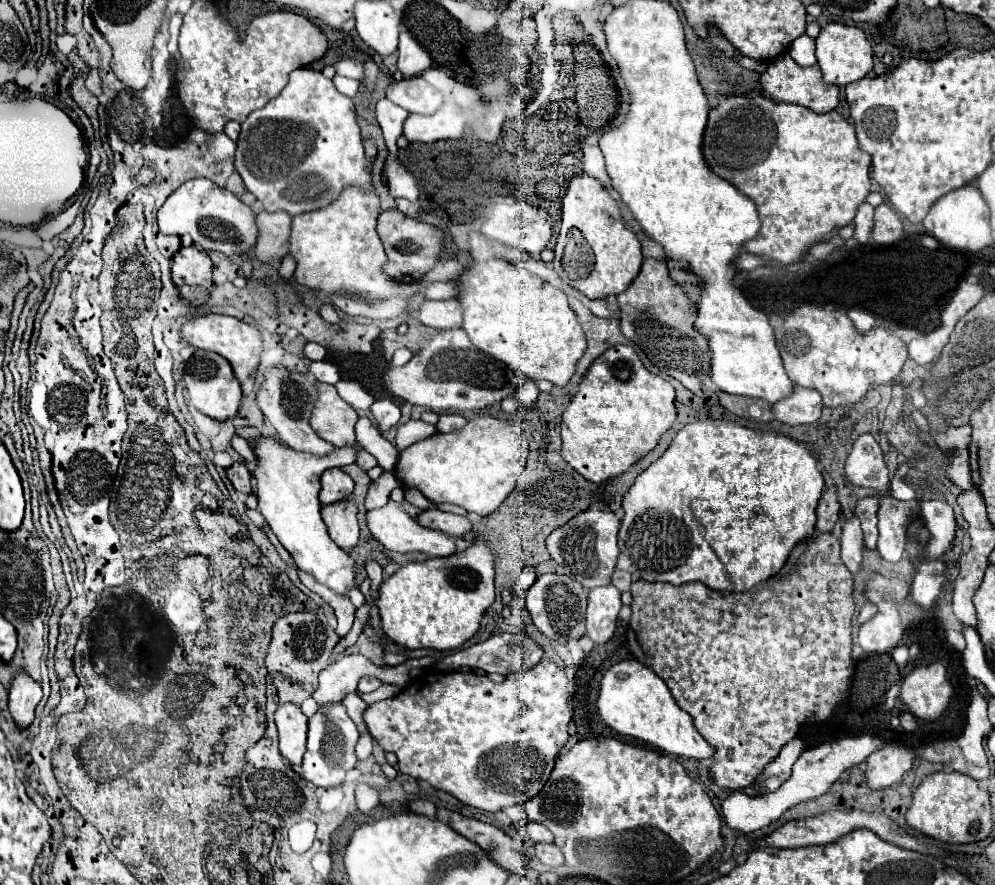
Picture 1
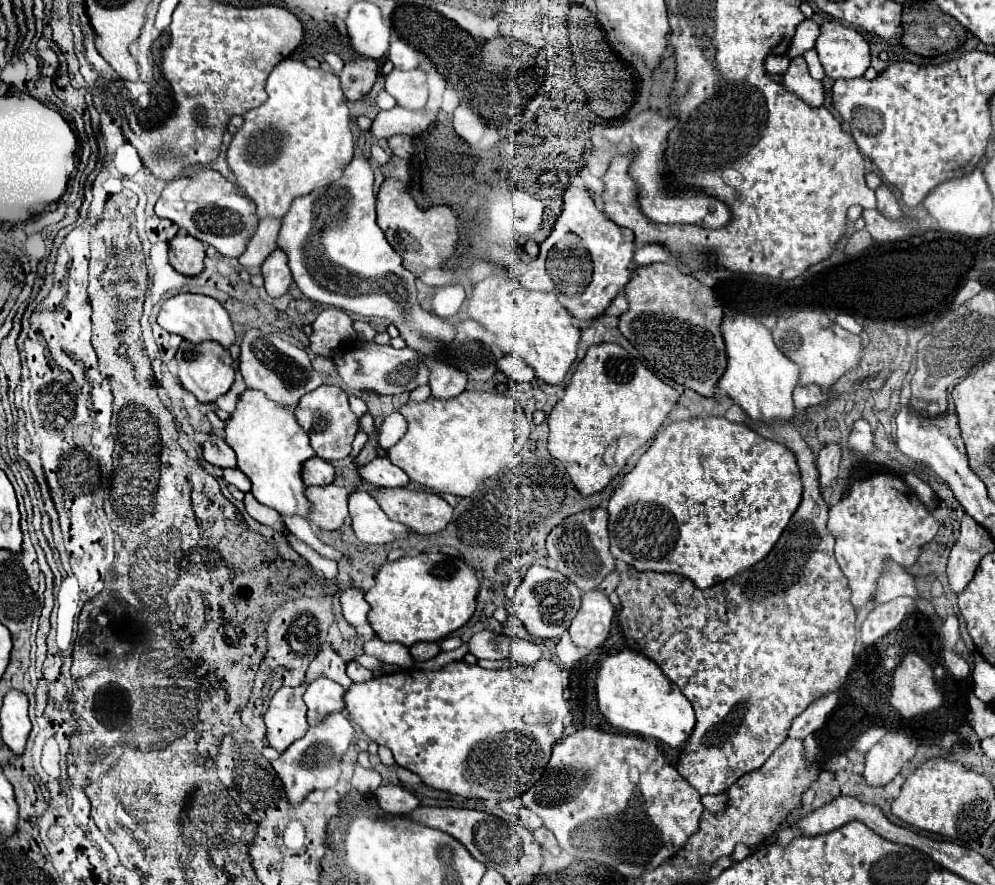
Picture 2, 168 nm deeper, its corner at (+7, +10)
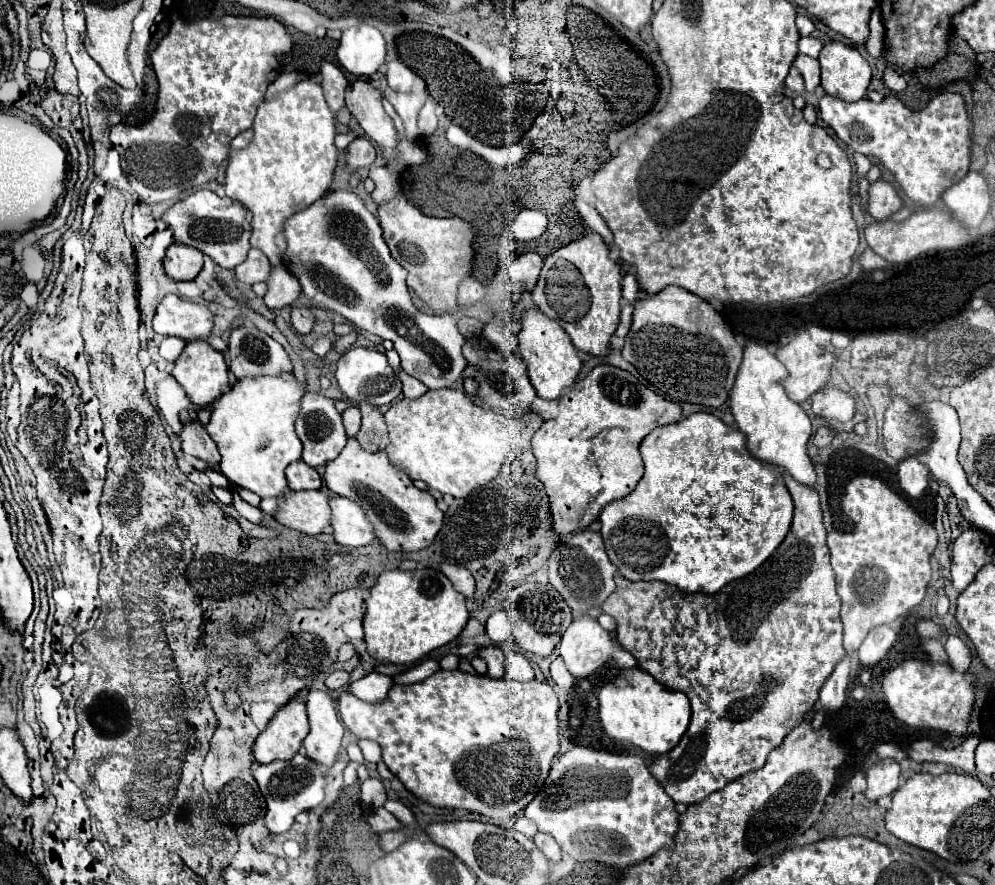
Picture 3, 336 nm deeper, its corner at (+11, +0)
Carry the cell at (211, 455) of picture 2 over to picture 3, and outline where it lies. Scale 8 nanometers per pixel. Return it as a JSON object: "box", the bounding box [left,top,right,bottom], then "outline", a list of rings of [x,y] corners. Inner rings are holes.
{"box":[180,422,220,466],"outline":[[[188,422],[184,424],[182,432],[180,432],[180,440],[182,440],[182,450],[184,454],[196,456],[212,466],[220,464],[220,456],[218,456],[218,448],[214,444],[214,440],[208,436],[206,428],[200,422]]]}

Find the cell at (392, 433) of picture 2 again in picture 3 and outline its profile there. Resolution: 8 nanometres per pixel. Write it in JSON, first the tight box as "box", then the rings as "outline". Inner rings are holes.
{"box":[326,438,444,552],"outline":[[[348,438],[338,458],[326,464],[326,486],[330,492],[358,502],[370,520],[374,522],[380,544],[394,552],[416,552],[430,546],[442,528],[444,514],[436,506],[436,500],[414,488],[412,480],[400,470],[392,468],[386,452],[364,452],[354,438]]]}

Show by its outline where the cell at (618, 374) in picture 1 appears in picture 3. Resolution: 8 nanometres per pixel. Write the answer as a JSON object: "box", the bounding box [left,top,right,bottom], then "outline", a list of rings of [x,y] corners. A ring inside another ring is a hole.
{"box":[532,364,682,534],"outline":[[[598,364],[574,388],[560,398],[560,414],[552,420],[546,420],[532,438],[532,452],[538,460],[536,476],[546,486],[550,498],[550,512],[554,516],[554,530],[560,534],[570,534],[584,530],[594,522],[600,510],[618,498],[630,494],[644,474],[644,464],[640,456],[640,442],[658,426],[674,424],[680,420],[682,408],[662,396],[654,394],[646,386],[640,386],[628,372],[610,366]]]}

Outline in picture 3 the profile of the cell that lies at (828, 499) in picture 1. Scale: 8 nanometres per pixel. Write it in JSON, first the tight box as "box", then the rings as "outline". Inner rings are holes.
{"box":[814,428,832,448],"outline":[[[820,428],[816,434],[814,434],[814,446],[816,448],[826,448],[832,444],[832,432],[828,428]]]}

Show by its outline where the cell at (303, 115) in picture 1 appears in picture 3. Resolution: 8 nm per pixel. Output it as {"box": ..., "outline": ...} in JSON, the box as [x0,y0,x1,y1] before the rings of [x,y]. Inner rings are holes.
{"box":[224,80,338,266],"outline":[[[302,80],[258,106],[252,142],[230,156],[224,182],[226,196],[252,212],[250,244],[260,248],[274,266],[282,262],[286,248],[282,234],[284,220],[308,208],[330,190],[338,164],[334,136],[336,120],[324,100],[320,84]]]}

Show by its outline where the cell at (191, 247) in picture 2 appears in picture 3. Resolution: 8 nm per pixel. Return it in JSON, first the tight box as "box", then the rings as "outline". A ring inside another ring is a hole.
{"box":[164,250,202,280],"outline":[[[166,250],[164,268],[172,280],[194,280],[202,270],[202,260],[200,250]]]}

